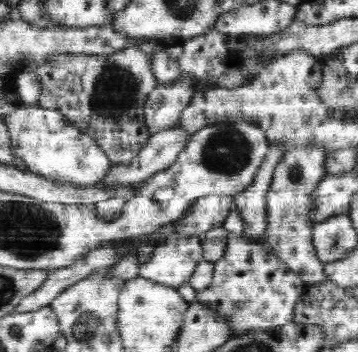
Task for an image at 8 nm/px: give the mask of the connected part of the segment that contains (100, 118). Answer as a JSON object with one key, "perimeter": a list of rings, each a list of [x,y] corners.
{"perimeter":[[[126,48],[110,55],[95,56],[91,53],[54,53],[48,55],[44,65],[35,72],[42,83],[42,92],[37,105],[46,109],[56,109],[66,117],[68,124],[77,127],[102,148],[112,166],[128,164],[150,139],[151,133],[145,124],[144,104],[148,94],[158,85],[152,74],[149,55],[136,48]]]}

